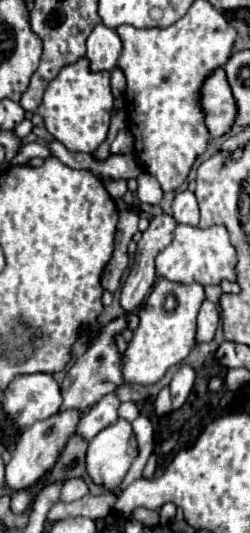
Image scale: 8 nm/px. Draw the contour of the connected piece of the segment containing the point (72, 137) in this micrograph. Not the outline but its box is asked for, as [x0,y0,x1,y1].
[37,58,115,152]

